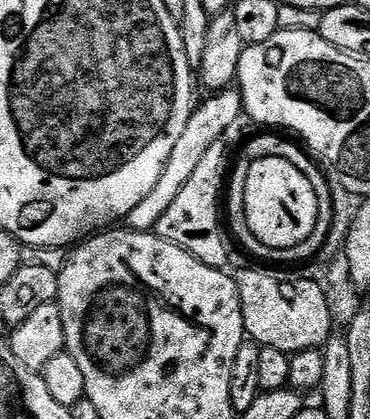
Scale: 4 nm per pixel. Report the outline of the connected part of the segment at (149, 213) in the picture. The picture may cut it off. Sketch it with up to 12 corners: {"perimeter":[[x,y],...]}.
{"perimeter":[[235,88],[192,109],[161,180],[127,214],[154,231],[201,156],[243,113]]}

